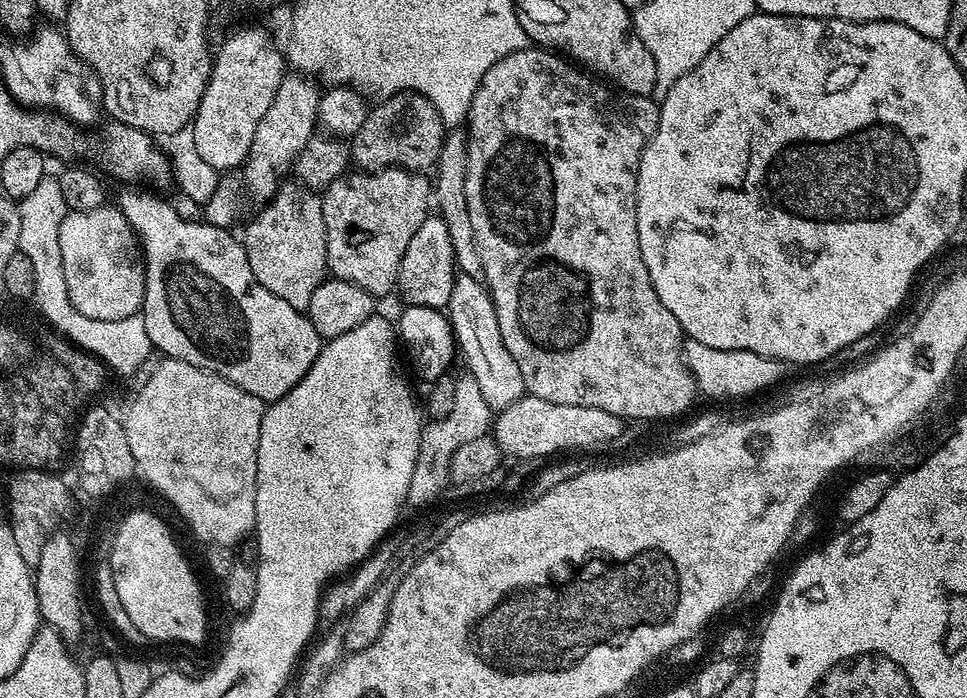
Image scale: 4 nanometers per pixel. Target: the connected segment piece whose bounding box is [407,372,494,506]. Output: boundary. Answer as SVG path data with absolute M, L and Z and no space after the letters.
M467 372L463 373L457 379L456 384L456 398L448 416L427 421L421 427L418 456L415 459L414 471L410 476L410 487L407 491L407 503L410 506L432 502L443 492L444 488L446 490L451 481L451 459L454 452L458 450L458 446L487 435L493 425L494 410L482 396L478 382L474 381L473 376Z

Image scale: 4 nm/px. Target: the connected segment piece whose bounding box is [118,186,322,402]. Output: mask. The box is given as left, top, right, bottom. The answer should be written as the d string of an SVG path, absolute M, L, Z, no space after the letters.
M136 186L125 189L118 207L139 236L144 254L146 290L142 315L153 349L157 353L164 352L160 354L165 357L215 372L246 390L246 394L254 394L254 398L265 402L280 400L294 390L310 366L314 366L322 347L318 330L314 330L307 314L290 306L290 302L282 302L278 294L270 294L270 290L254 278L243 243L237 237L235 240L229 229L212 226L203 219L186 221L178 218L171 203L167 199L164 201L160 197L163 195L155 191L141 190Z

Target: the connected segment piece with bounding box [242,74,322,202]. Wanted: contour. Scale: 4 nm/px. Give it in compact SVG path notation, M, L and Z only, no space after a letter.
M288 74L278 86L278 94L274 94L274 102L266 114L262 114L262 122L258 122L258 130L254 130L254 142L250 142L248 157L242 165L242 188L252 200L267 202L280 189L284 176L296 163L296 155L310 142L317 131L317 116L321 89L316 89L317 81L304 74Z

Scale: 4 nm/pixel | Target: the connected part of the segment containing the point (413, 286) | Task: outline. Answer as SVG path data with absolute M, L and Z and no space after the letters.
M430 214L422 222L422 226L418 226L414 238L410 238L410 246L406 246L406 254L402 254L402 266L398 266L395 291L400 292L405 305L444 310L450 302L450 290L454 290L457 275L450 230L446 228L443 216Z

